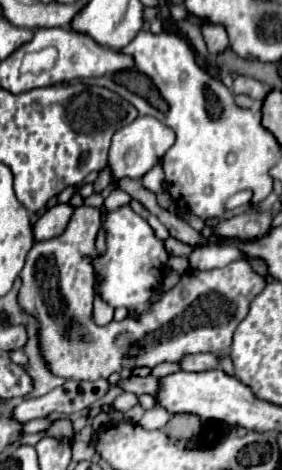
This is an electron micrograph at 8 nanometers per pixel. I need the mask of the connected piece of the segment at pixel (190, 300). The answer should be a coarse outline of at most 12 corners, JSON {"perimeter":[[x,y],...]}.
{"perimeter":[[100,208],[34,242],[18,306],[54,376],[230,350],[266,280],[188,270],[140,322],[96,326]]}

